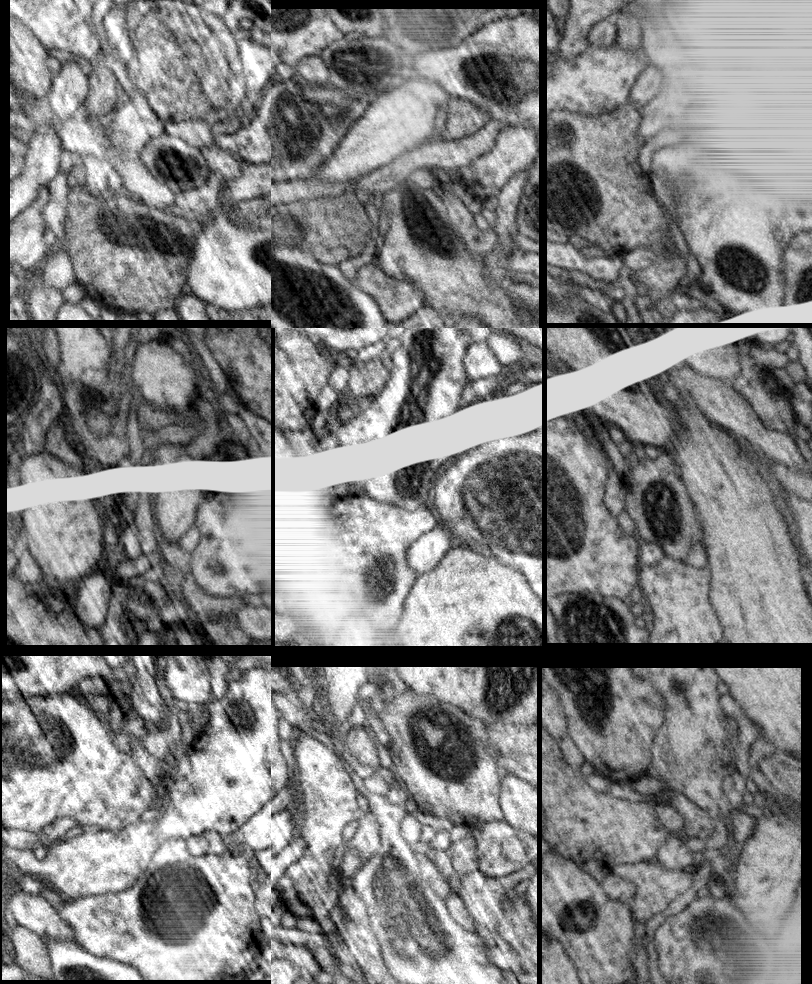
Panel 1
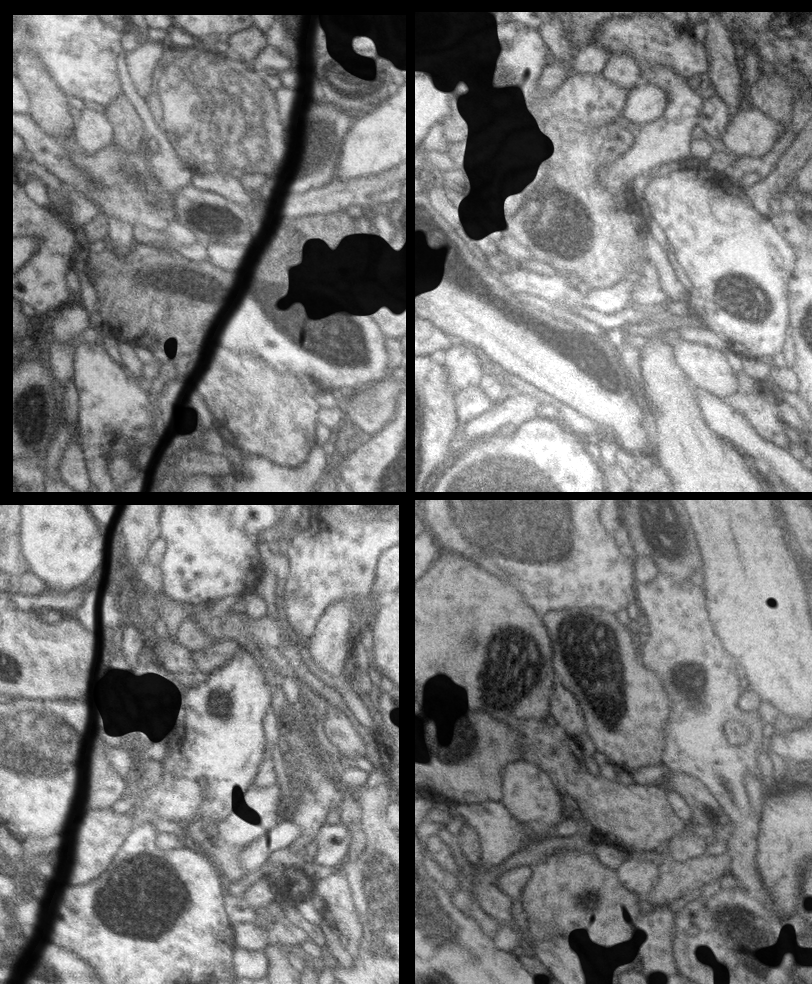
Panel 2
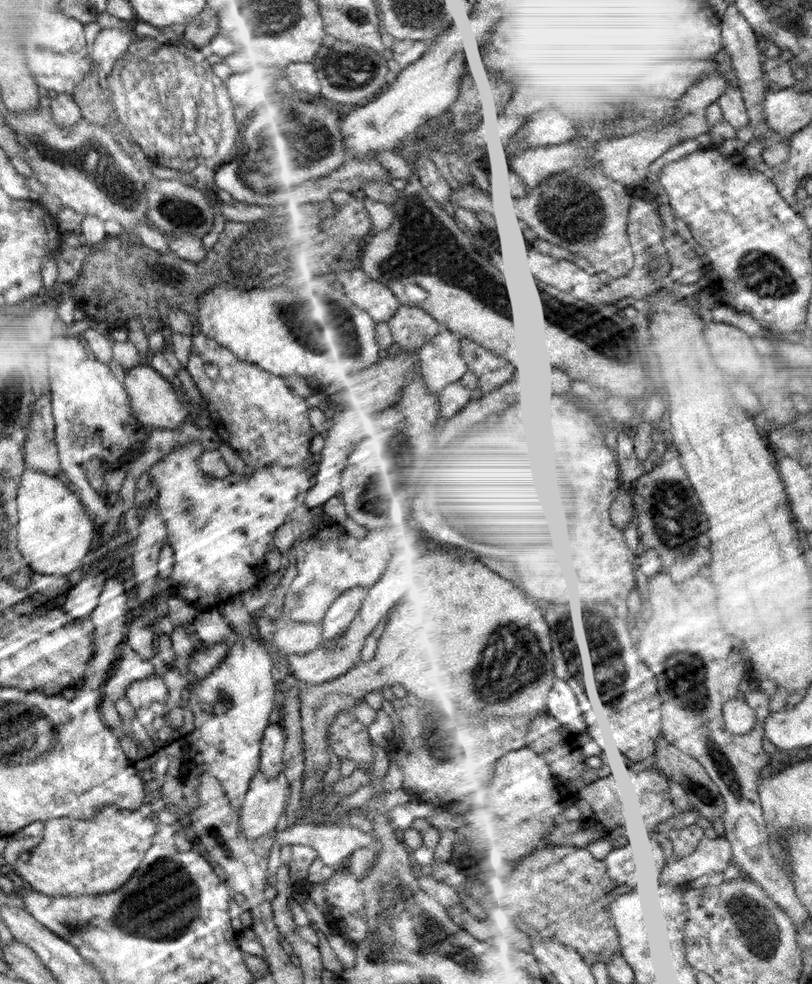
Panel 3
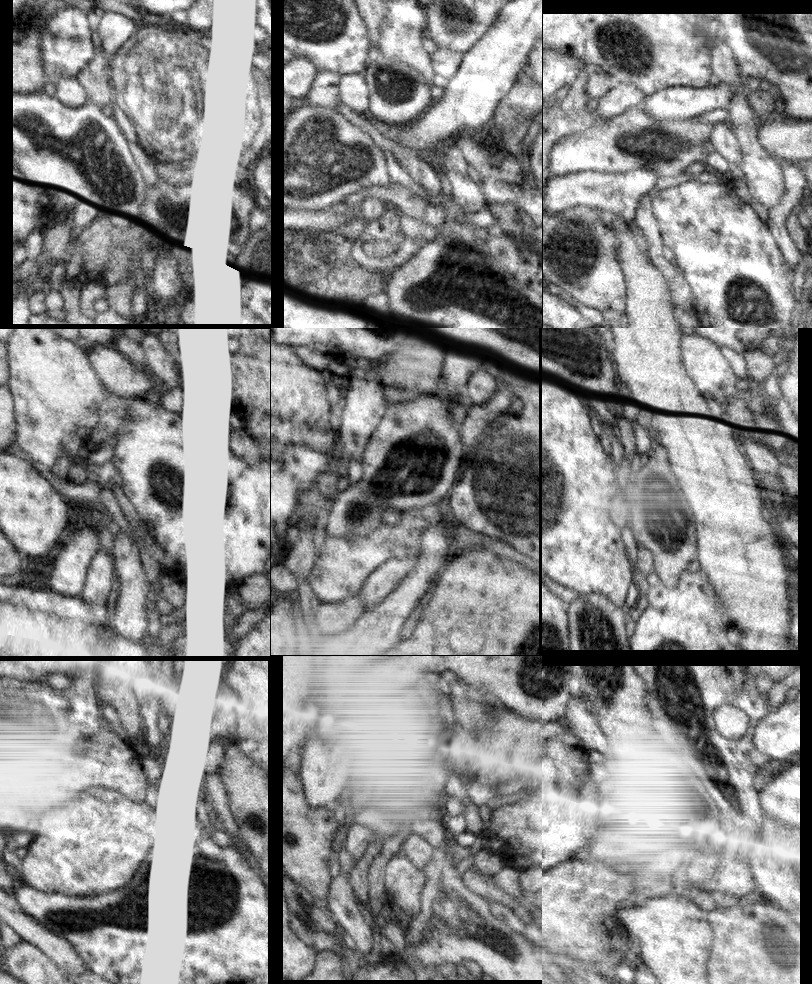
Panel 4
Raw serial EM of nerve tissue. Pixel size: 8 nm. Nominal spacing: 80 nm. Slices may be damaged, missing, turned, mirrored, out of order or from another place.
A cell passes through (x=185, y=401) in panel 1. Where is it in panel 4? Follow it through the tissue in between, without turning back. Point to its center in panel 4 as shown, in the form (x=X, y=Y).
(x=127, y=381)

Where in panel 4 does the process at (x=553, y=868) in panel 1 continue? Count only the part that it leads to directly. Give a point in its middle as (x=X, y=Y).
(x=568, y=907)

